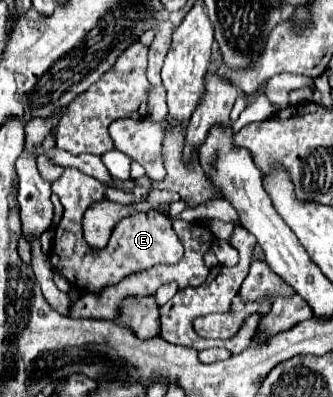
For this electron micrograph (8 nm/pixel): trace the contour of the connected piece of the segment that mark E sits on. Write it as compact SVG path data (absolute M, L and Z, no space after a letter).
M64 169L62 177L52 183L52 191L60 197L60 203L64 205L64 217L56 227L54 247L50 253L50 261L54 269L64 275L72 287L76 287L82 293L94 293L100 295L106 287L120 283L124 277L150 269L158 263L176 263L182 259L182 243L178 241L172 223L166 215L150 209L136 215L130 215L122 219L110 237L110 243L104 249L90 247L82 237L82 215L84 211L98 199L104 199L106 185L96 181L94 177L84 175L78 169Z

